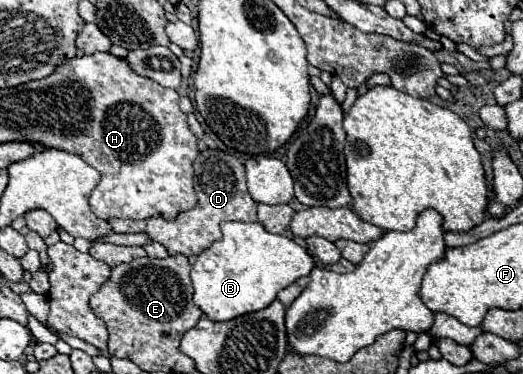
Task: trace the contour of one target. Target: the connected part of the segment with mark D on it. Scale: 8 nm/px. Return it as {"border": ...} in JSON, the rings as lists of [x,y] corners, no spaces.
{"border":[[[204,149],[198,153],[196,161],[194,161],[194,189],[198,195],[198,203],[196,207],[188,209],[188,211],[180,211],[174,221],[166,221],[164,217],[148,217],[148,219],[108,219],[110,227],[114,233],[144,233],[148,235],[152,241],[162,243],[170,255],[200,255],[210,243],[214,243],[216,239],[222,237],[220,233],[220,223],[222,221],[256,221],[256,201],[248,195],[246,189],[246,173],[244,173],[244,165],[228,151],[222,149]]]}

